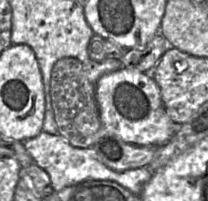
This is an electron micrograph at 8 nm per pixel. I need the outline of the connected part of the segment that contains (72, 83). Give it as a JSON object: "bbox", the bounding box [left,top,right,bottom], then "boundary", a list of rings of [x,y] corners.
{"bbox":[50,57,102,147],"boundary":[[[63,57],[54,64],[50,93],[58,134],[75,147],[92,147],[102,124],[96,101],[95,85],[87,78],[85,67],[80,60],[74,57]]]}

